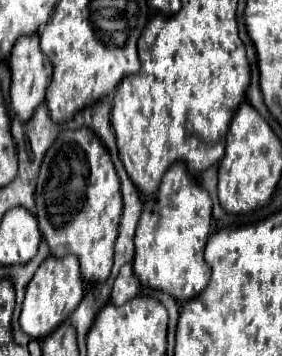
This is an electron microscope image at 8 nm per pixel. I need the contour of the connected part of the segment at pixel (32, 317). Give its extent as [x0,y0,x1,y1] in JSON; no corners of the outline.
[20,254,84,338]

